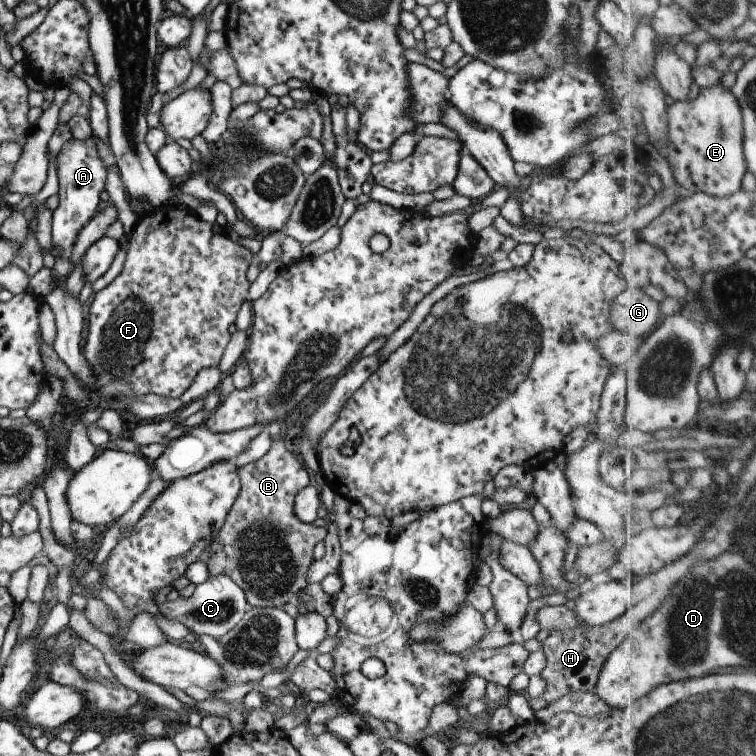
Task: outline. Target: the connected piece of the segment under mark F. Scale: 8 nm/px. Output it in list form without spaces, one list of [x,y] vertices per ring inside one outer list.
[[[168,201],[154,208],[150,212],[141,215],[130,240],[127,242],[126,260],[123,264],[122,271],[97,294],[93,294],[94,300],[90,304],[90,314],[88,314],[88,337],[84,344],[83,354],[92,368],[94,380],[90,382],[88,389],[84,387],[89,397],[96,400],[116,400],[116,398],[132,398],[138,396],[142,398],[144,394],[158,394],[168,398],[179,399],[187,388],[193,383],[196,374],[204,368],[218,366],[222,358],[224,349],[230,342],[230,335],[233,331],[236,314],[240,310],[242,303],[249,298],[248,289],[251,281],[246,278],[246,271],[250,266],[250,261],[254,254],[239,243],[233,242],[227,234],[227,228],[203,221],[198,218],[194,212],[186,206],[173,204]]]

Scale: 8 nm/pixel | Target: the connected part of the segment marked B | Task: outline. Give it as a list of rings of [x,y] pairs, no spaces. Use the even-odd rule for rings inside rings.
[[[282,431],[280,433],[280,438],[278,438],[276,442],[272,443],[270,450],[268,450],[268,452],[266,452],[266,454],[262,456],[262,458],[259,458],[254,462],[245,464],[244,466],[238,467],[238,474],[240,476],[241,482],[240,492],[238,493],[238,496],[236,497],[236,500],[234,501],[234,504],[232,505],[232,508],[230,509],[230,512],[228,513],[224,524],[222,524],[220,528],[220,532],[218,532],[218,534],[214,536],[213,543],[210,544],[207,550],[208,552],[210,552],[209,560],[206,562],[210,576],[215,577],[217,574],[226,574],[226,576],[229,576],[232,580],[234,580],[234,582],[236,582],[236,584],[238,584],[240,588],[242,588],[242,590],[244,590],[246,594],[246,600],[248,601],[250,607],[274,607],[282,609],[282,606],[284,606],[284,604],[294,601],[296,598],[296,594],[303,591],[304,588],[306,588],[306,585],[310,582],[308,580],[307,571],[308,568],[310,568],[310,564],[312,564],[313,550],[316,544],[318,544],[318,542],[322,542],[322,540],[325,540],[326,534],[328,534],[326,526],[315,527],[314,525],[300,522],[300,520],[298,520],[298,518],[296,518],[296,515],[294,514],[293,508],[296,495],[303,488],[306,488],[311,483],[312,474],[307,470],[307,467],[298,459],[297,456],[290,452],[290,450],[286,449],[286,446],[284,444],[284,432]]]

